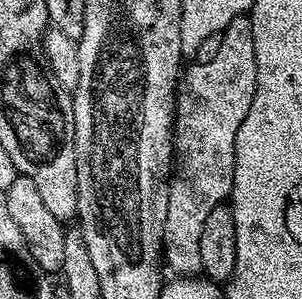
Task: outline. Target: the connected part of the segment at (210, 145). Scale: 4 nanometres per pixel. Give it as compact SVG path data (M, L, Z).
M242 16L231 20L231 24L227 24L225 33L219 44L219 52L215 52L215 56L211 56L211 60L206 62L194 61L193 66L186 65L183 73L180 75L177 83L177 105L173 115L173 157L175 159L171 167L172 181L169 183L169 199L167 200L167 220L163 224L163 236L161 244L163 247L163 262L166 267L170 266L177 276L193 276L201 270L201 257L199 256L199 239L203 233L203 223L207 221L207 212L211 212L211 208L222 205L232 195L233 192L233 173L235 172L235 136L239 132L239 124L243 124L243 116L247 116L247 108L251 108L251 100L255 96L255 84L257 83L257 65L255 64L255 40L251 32L251 24L248 17Z

